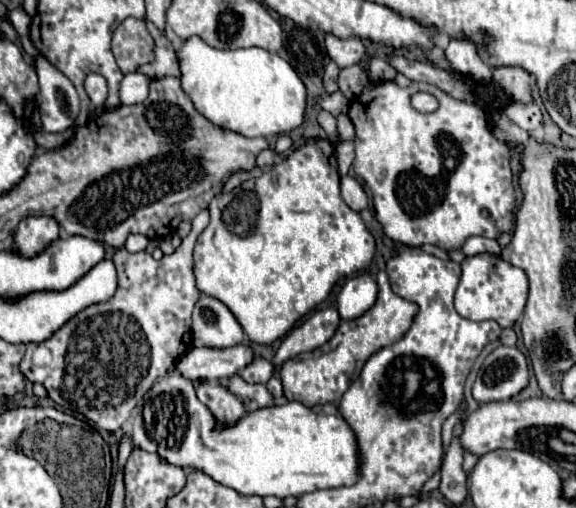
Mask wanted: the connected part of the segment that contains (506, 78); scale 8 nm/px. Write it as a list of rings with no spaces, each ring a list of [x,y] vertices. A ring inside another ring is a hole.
[[[519,67],[493,69],[493,83],[501,85],[513,97],[513,101],[519,101],[519,103],[531,101],[527,81],[529,81],[529,75]]]

